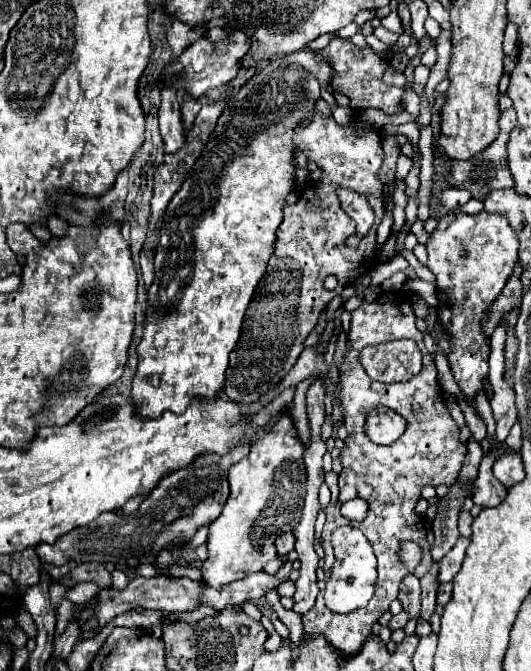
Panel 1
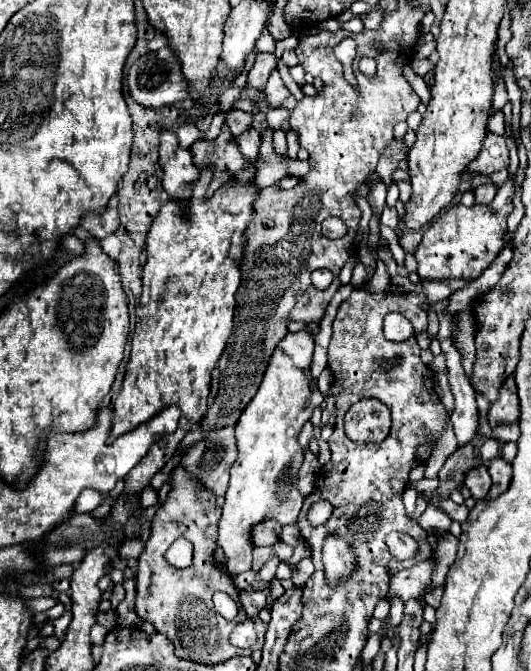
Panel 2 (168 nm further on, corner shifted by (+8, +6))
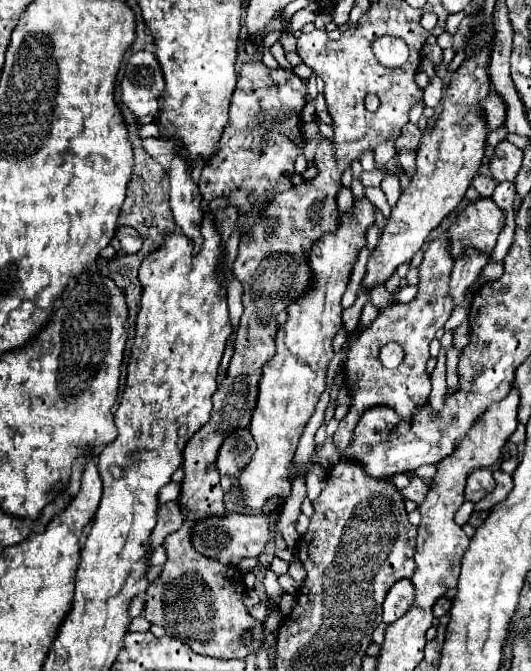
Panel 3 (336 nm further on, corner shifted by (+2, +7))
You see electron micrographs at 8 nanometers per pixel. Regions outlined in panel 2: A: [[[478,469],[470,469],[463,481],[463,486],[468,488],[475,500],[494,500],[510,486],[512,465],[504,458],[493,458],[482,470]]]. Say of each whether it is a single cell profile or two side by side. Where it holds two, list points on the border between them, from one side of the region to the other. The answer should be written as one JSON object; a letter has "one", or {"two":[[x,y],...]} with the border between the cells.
{"A":{"two":[[485,466],[491,480],[486,498]]}}

